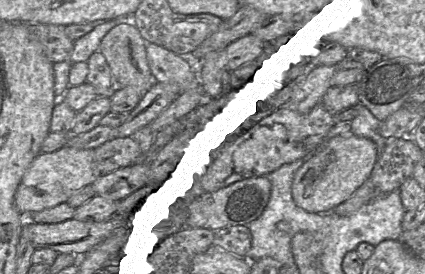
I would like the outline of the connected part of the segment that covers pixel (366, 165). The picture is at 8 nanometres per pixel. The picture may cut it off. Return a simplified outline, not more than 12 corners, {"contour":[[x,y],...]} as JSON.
{"contour":[[370,139],[325,140],[294,174],[294,203],[327,212],[370,176]]}

